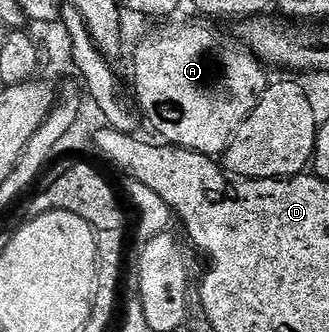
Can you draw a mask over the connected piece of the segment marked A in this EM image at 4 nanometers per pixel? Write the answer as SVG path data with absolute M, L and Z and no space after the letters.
M173 22L159 25L162 27L152 31L134 50L134 94L138 97L138 106L142 109L143 116L150 121L151 128L162 137L159 139L165 140L169 145L182 146L186 150L195 150L211 156L225 155L226 150L230 147L230 141L240 128L240 124L244 124L244 120L248 120L248 116L256 108L260 96L266 91L268 85L267 67L259 62L257 56L251 54L247 47L239 44L233 37L231 37L232 39L225 38L220 31L213 30L212 27L205 26L202 22Z

